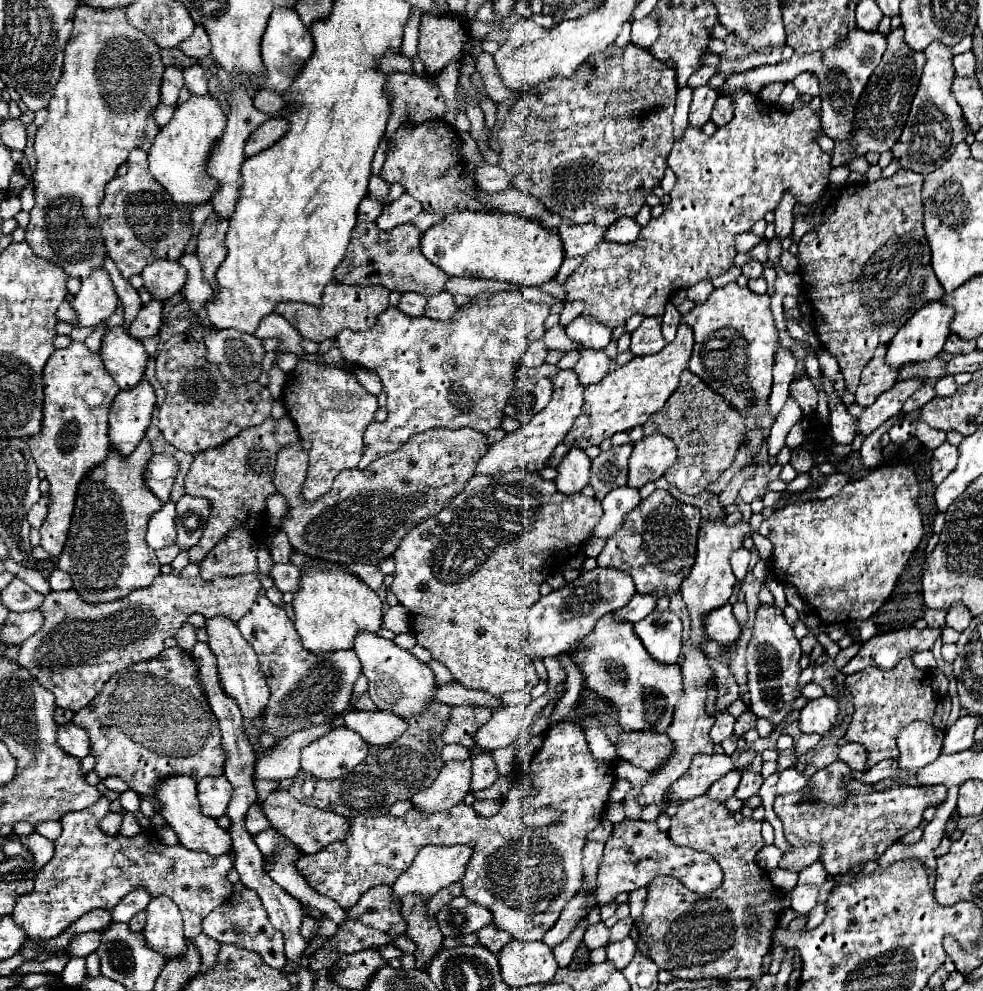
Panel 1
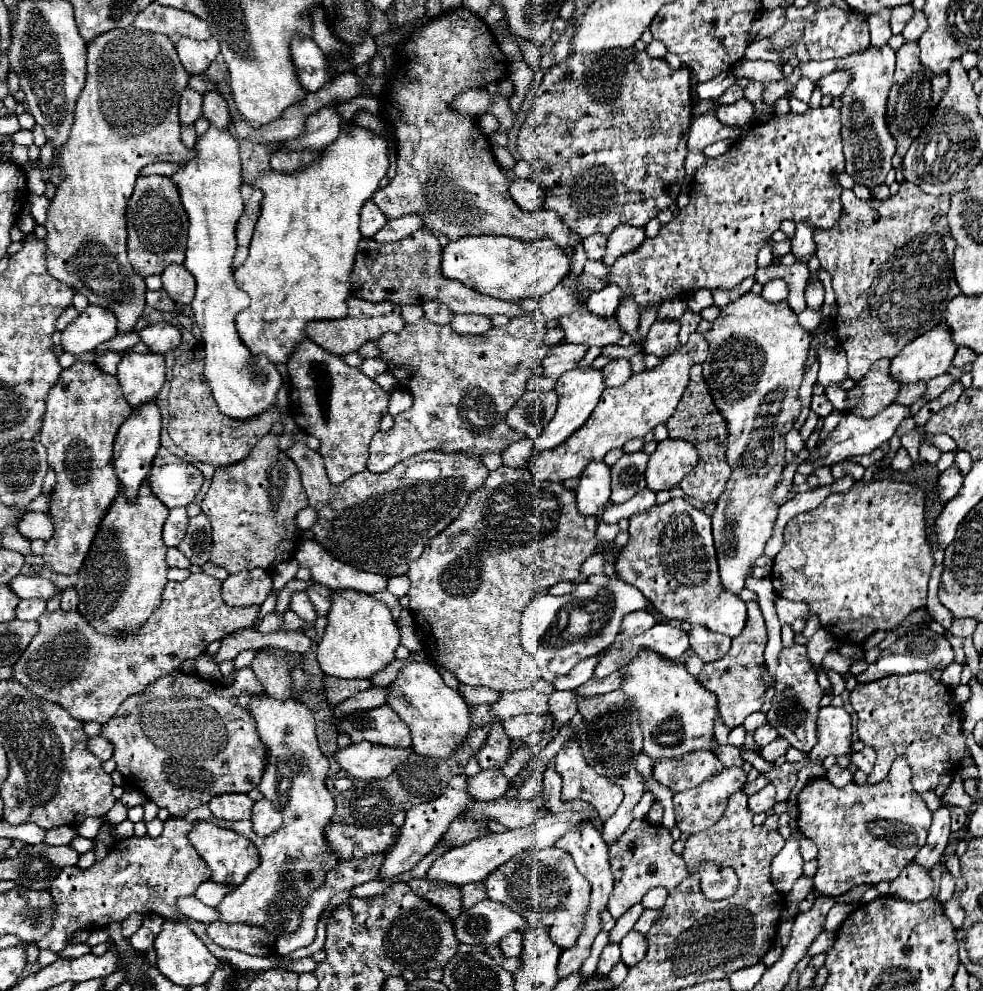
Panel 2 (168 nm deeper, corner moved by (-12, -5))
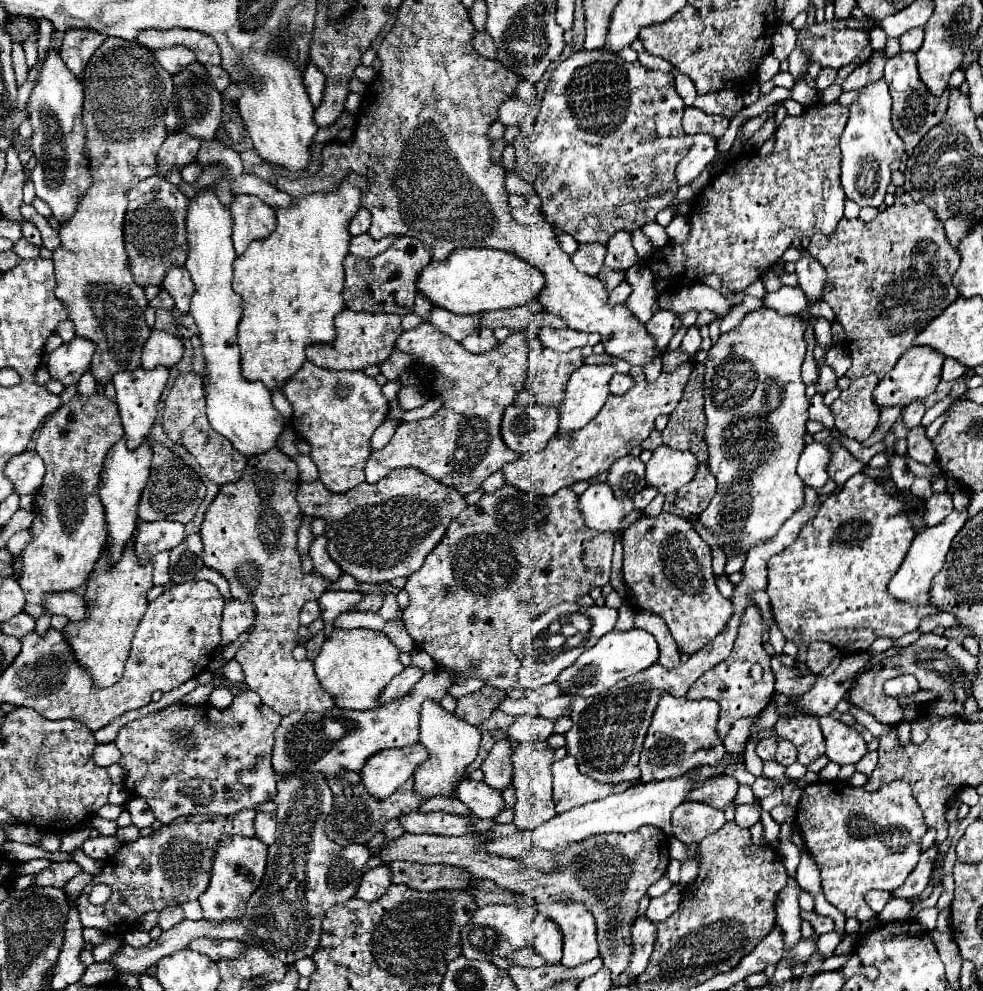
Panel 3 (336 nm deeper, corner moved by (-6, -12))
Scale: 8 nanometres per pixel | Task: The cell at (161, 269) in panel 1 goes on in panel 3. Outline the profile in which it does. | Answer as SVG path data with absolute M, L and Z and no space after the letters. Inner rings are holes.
M175 266L167 272L163 280L163 288L169 290L171 298L175 300L175 310L181 314L189 312L189 302L193 296L193 280L189 280L189 272L185 272L185 266Z

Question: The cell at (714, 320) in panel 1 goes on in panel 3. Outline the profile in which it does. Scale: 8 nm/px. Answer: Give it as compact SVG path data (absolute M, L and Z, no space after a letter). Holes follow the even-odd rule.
M759 308L759 310L753 310L749 312L741 324L737 328L733 328L731 332L725 332L719 336L719 340L711 346L711 350L707 352L707 360L705 360L705 368L707 368L707 374L705 374L705 416L707 416L707 424L705 424L705 440L707 440L707 446L709 446L709 468L713 472L713 476L717 478L717 494L713 496L711 504L701 512L699 520L701 524L705 524L717 538L719 542L723 544L723 550L727 554L727 558L731 556L737 556L737 554L745 554L749 552L759 540L767 540L771 538L779 528L781 524L797 510L801 508L803 504L803 488L805 488L805 482L797 476L797 460L801 456L801 448L805 448L805 436L807 436L807 420L809 420L809 404L811 400L807 398L805 394L805 382L801 380L801 364L803 364L803 358L805 358L805 350L807 350L807 342L803 338L805 334L805 328L807 324L801 322L797 316L781 316L777 312L773 312L771 308Z

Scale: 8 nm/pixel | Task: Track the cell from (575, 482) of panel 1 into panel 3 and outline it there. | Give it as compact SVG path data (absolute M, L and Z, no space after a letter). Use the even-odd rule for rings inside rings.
M591 484L579 496L579 504L587 528L599 532L617 534L623 518L633 512L633 500L617 500L609 484Z

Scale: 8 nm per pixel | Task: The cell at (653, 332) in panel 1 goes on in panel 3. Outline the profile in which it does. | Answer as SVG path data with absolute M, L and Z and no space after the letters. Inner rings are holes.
M659 310L653 314L653 318L645 326L647 326L647 332L655 338L657 350L665 352L675 330L679 330L679 326L681 326L681 318L677 318L673 312Z

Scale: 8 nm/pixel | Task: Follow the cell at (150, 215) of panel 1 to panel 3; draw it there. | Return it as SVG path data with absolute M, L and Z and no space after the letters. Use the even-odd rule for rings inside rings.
M149 176L129 190L129 208L125 214L125 248L137 286L161 286L169 268L185 264L189 252L185 236L187 208L187 196L169 180L163 180L159 176Z

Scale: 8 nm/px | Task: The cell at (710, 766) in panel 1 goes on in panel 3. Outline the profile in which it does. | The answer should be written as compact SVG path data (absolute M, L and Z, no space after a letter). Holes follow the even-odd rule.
M685 802L673 810L673 836L683 844L699 844L705 836L717 832L725 824L721 810L701 802Z

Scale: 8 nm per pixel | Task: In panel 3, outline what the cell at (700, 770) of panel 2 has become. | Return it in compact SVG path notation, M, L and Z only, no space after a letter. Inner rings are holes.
M717 776L717 778L701 782L689 794L689 800L705 802L705 804L709 804L713 808L725 810L733 802L735 794L737 794L737 782L731 776Z

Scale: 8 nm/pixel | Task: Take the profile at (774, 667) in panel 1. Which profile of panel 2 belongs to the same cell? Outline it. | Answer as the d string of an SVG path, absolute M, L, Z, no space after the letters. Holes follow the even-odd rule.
M793 643L791 647L783 647L779 651L779 665L775 671L775 695L773 695L773 709L767 711L769 725L773 725L783 739L787 739L795 749L809 753L813 745L817 743L815 723L819 713L819 701L825 695L825 691L817 683L817 673L813 671L813 665L807 657L807 647Z

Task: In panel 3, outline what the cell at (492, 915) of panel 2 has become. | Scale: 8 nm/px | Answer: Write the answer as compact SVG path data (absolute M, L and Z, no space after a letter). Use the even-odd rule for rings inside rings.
M487 906L473 912L471 922L461 930L461 946L467 958L475 960L493 960L495 956L507 958L513 950L525 948L533 940L531 922L537 910L533 906Z

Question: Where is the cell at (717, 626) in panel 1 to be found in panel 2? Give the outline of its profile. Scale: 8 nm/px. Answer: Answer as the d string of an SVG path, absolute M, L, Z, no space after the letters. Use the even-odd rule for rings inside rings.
M677 497L631 517L629 523L629 543L615 563L621 581L639 589L667 619L705 625L729 637L743 633L747 621L745 603L721 587L709 515Z

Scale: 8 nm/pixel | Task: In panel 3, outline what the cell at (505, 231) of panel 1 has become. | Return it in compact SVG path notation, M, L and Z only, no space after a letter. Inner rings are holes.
M459 248L445 260L433 260L417 278L417 292L433 306L453 314L479 314L487 310L515 308L527 304L541 292L545 278L517 254L491 248Z

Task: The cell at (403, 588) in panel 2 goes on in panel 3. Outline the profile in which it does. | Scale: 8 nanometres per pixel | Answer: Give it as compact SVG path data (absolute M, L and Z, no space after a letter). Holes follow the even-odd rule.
M387 592L387 594L385 594L385 604L383 604L383 608L379 610L379 616L381 616L383 620L399 620L399 618L401 618L401 610L399 610L399 604L397 604L393 592Z

